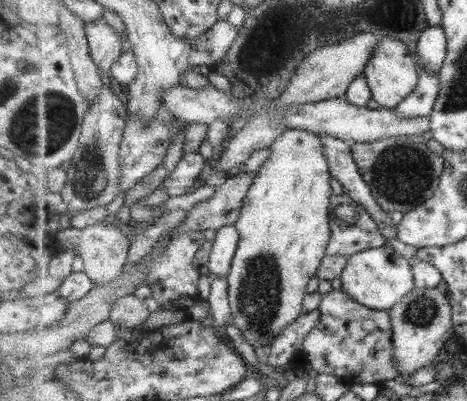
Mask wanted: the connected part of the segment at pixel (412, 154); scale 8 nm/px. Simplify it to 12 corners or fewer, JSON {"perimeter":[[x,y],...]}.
{"perimeter":[[406,136],[351,146],[386,211],[406,213],[441,182],[443,155]]}

